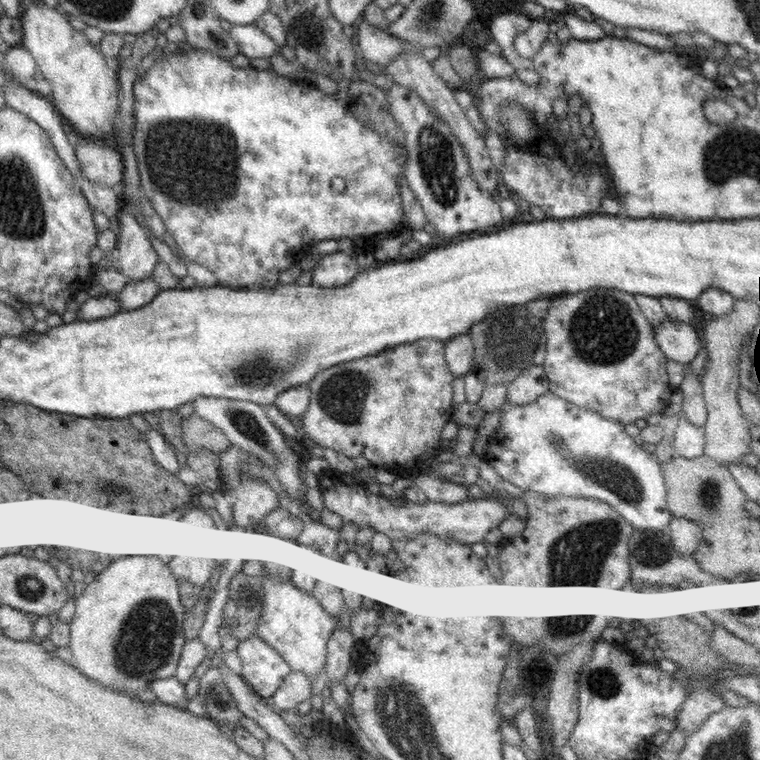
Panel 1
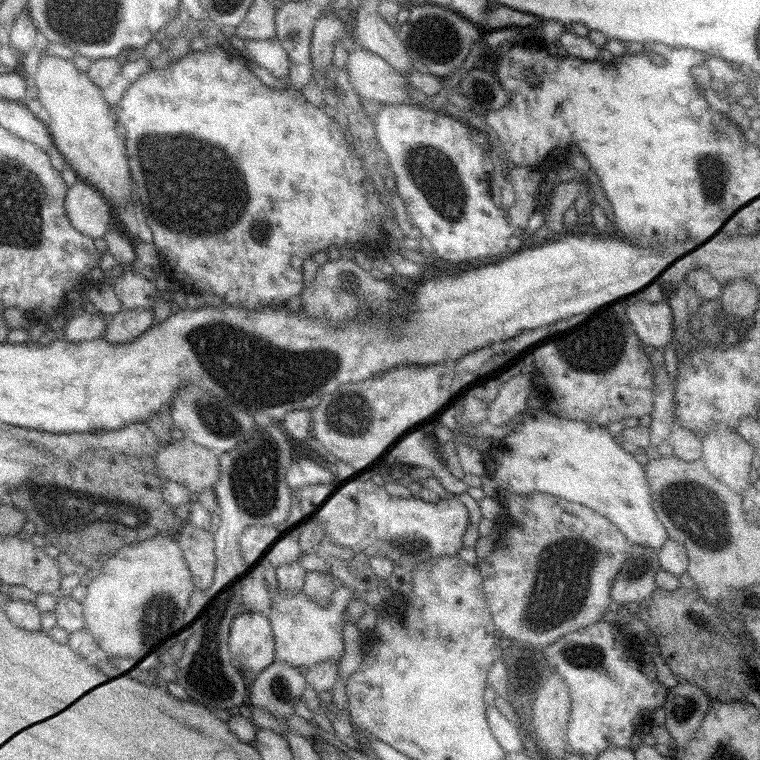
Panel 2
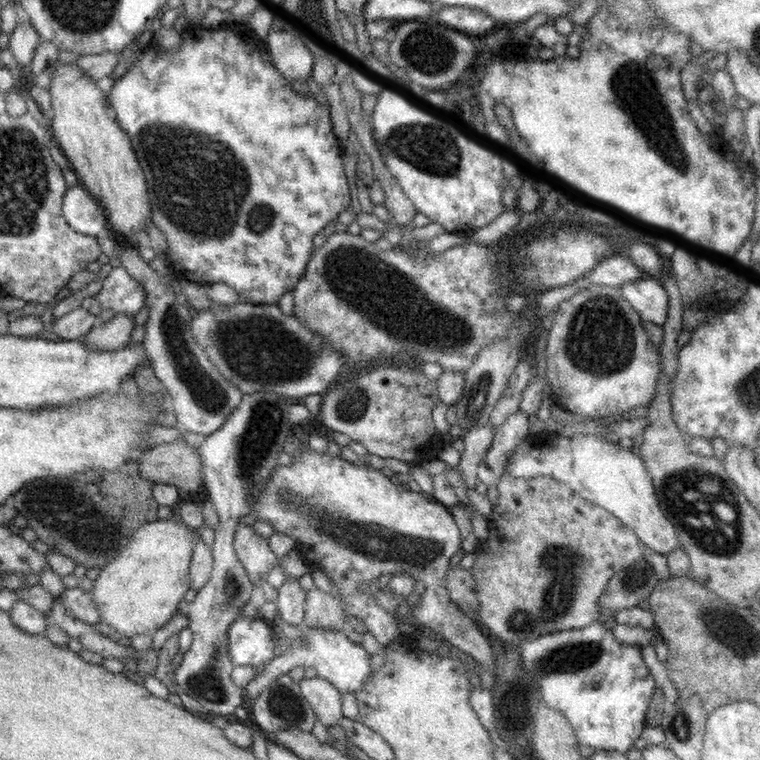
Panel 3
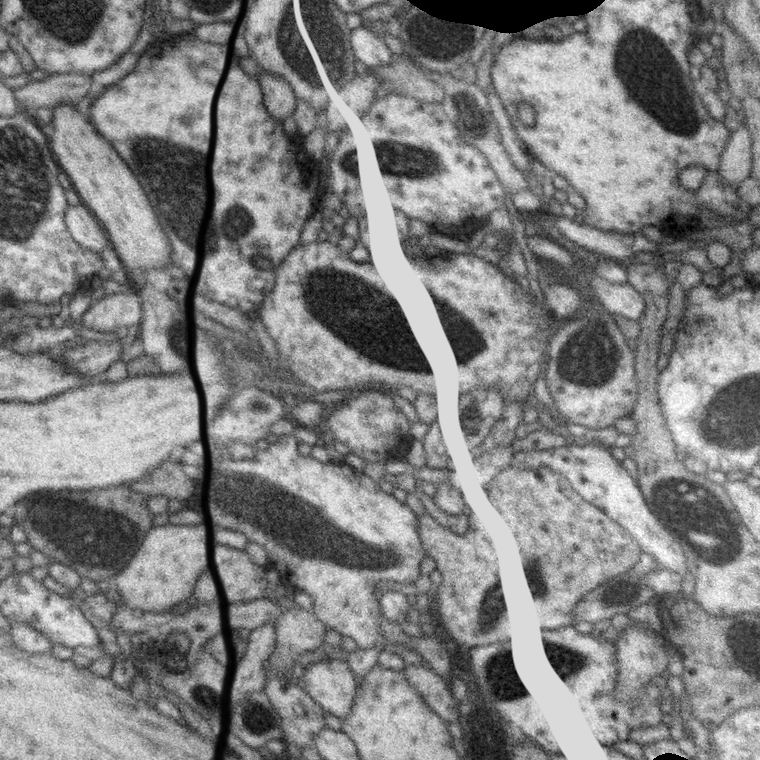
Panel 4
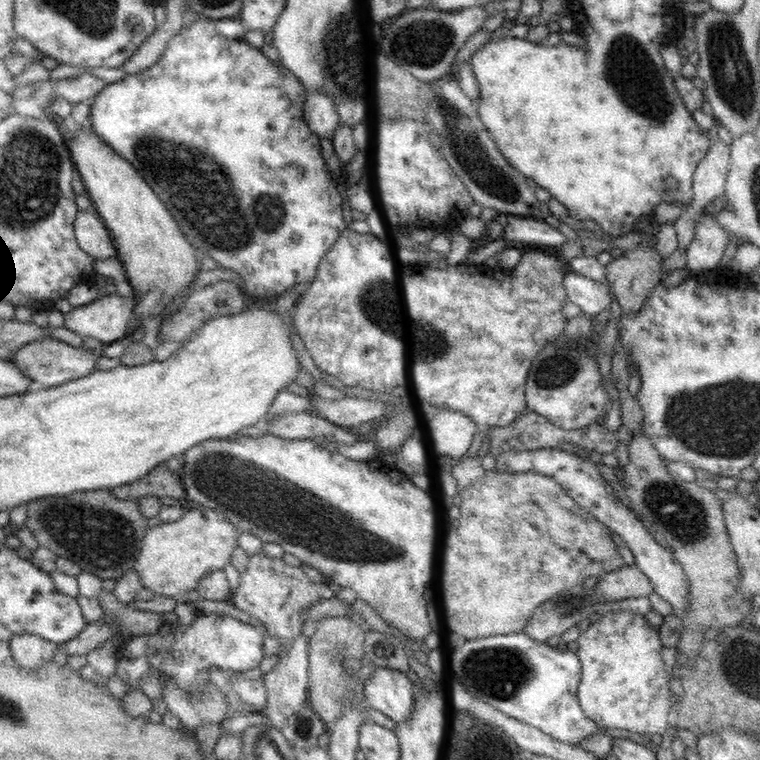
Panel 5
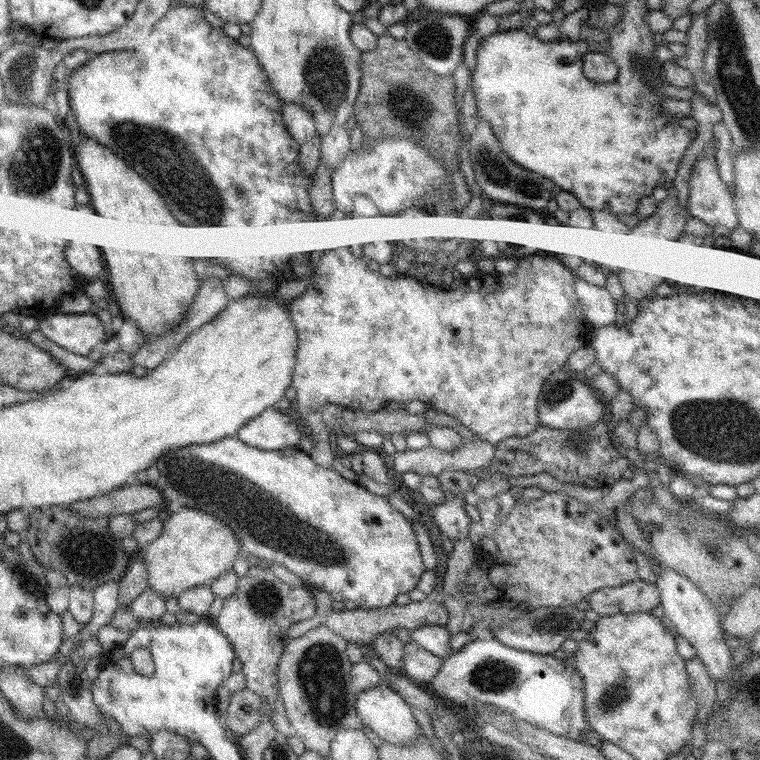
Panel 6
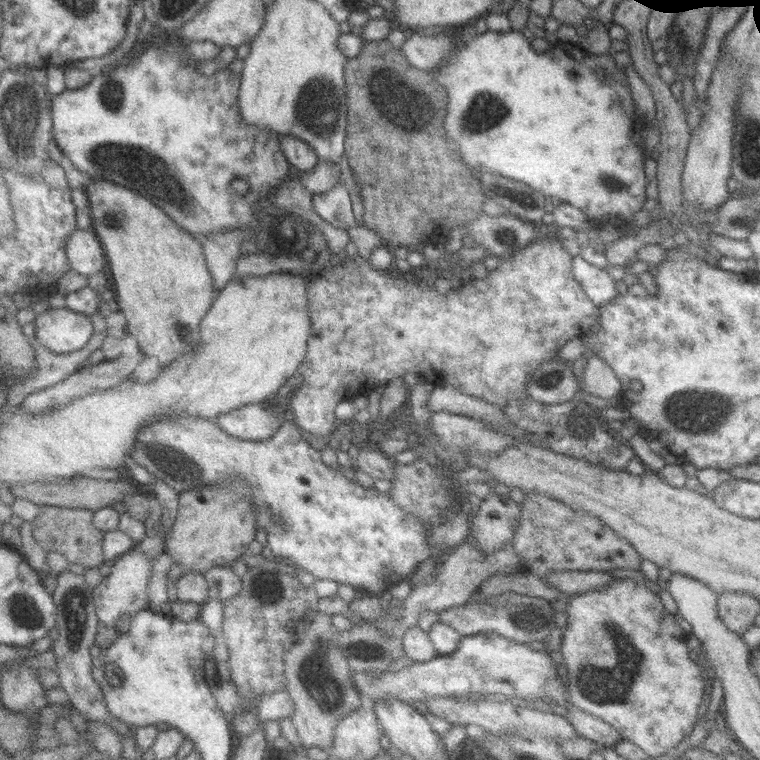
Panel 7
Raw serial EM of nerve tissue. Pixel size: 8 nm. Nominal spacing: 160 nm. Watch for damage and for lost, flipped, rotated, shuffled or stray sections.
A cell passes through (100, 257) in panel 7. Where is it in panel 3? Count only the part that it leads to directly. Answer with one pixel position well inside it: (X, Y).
(80, 212)

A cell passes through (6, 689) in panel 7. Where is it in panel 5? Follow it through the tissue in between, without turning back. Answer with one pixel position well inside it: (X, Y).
(30, 652)

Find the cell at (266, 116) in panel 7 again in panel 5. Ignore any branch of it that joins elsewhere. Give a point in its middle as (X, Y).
(327, 39)

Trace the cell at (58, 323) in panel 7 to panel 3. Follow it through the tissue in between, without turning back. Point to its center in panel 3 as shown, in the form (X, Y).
(120, 294)

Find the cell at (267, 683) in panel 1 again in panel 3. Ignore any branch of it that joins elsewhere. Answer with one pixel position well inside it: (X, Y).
(249, 643)

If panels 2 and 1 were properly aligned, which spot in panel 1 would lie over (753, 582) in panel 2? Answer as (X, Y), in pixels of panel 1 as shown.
(757, 574)

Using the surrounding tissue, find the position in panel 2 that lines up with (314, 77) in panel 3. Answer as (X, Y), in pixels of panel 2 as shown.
(307, 94)

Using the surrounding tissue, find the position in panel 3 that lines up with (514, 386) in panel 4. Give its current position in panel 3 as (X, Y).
(516, 380)

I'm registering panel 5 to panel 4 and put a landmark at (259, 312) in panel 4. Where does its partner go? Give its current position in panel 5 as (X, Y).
(296, 307)

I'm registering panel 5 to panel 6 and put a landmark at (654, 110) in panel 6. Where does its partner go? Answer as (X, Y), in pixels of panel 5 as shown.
(648, 120)

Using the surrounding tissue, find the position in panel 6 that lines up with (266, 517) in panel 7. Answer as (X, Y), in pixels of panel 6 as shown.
(265, 525)

